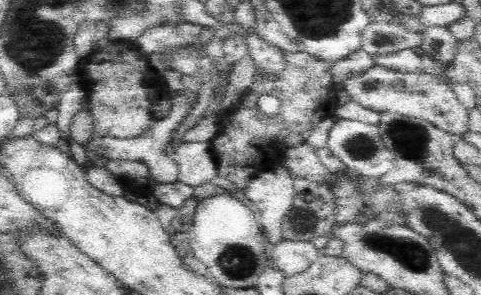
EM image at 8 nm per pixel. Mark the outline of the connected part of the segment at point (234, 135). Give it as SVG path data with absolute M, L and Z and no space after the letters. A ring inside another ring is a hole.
M289 52L281 57L281 67L276 69L260 68L254 81L245 88L232 109L218 113L216 135L209 145L217 164L217 176L237 185L240 192L248 181L260 173L280 165L282 154L286 148L298 147L305 143L311 131L314 131L325 117L336 118L339 85L336 75L338 71L326 63L321 63L312 55L302 52ZM266 95L278 100L276 113L266 113L260 108L260 99Z

